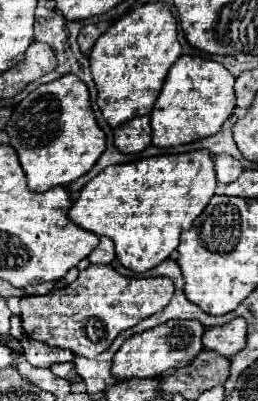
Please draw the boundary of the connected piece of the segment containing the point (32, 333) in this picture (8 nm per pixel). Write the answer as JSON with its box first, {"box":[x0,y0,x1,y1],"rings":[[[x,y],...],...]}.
{"box":[21,266,173,358],"rings":[[[89,266],[79,272],[79,278],[45,296],[21,298],[21,322],[31,340],[49,346],[67,348],[79,356],[95,358],[127,328],[143,318],[163,310],[173,296],[173,282],[169,278],[127,278],[111,266]]]}

